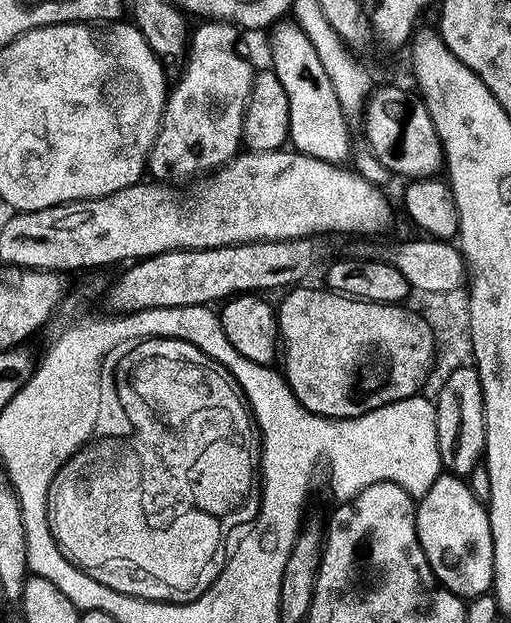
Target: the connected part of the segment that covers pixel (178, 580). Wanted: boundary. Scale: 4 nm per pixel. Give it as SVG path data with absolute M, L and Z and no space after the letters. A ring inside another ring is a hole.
M147 338L142 343L135 344L119 361L117 370L114 372L115 388L118 391L121 405L124 406L125 413L128 414L133 434L129 441L123 443L125 444L123 448L119 448L120 444L115 441L95 441L72 455L70 459L66 459L61 465L61 469L55 474L47 490L47 520L51 536L55 538L59 551L78 571L117 593L132 595L153 603L191 603L197 597L204 595L223 571L223 566L229 558L229 551L222 547L222 543L227 539L227 534L234 527L240 526L239 528L242 528L244 525L250 524L259 513L261 494L261 436L259 428L250 407L247 405L247 400L243 398L243 393L239 390L237 381L228 373L227 368L217 361L213 361L205 353L201 353L201 349L197 349L197 345L189 345L189 341ZM211 451L215 453L215 469L209 463ZM195 463L199 467L205 467L205 471L211 471L211 473L215 471L213 477L199 477L197 479L197 485L215 485L215 505L207 505L207 501L211 501L209 497L205 497L205 503L201 499L201 505L199 505L199 501L195 497L193 481L191 481L191 471L193 471Z

